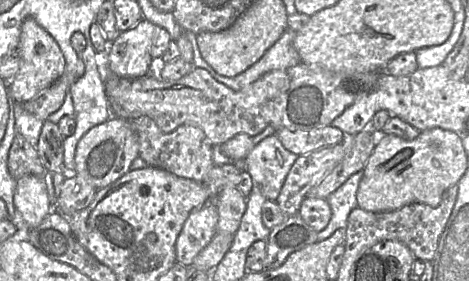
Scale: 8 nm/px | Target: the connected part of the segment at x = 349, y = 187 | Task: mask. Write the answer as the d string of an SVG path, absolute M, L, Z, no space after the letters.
M358 171L326 198L332 215L327 227L318 233L318 242L329 238L338 229L346 229L351 211L358 207L357 192L362 177L363 171Z

